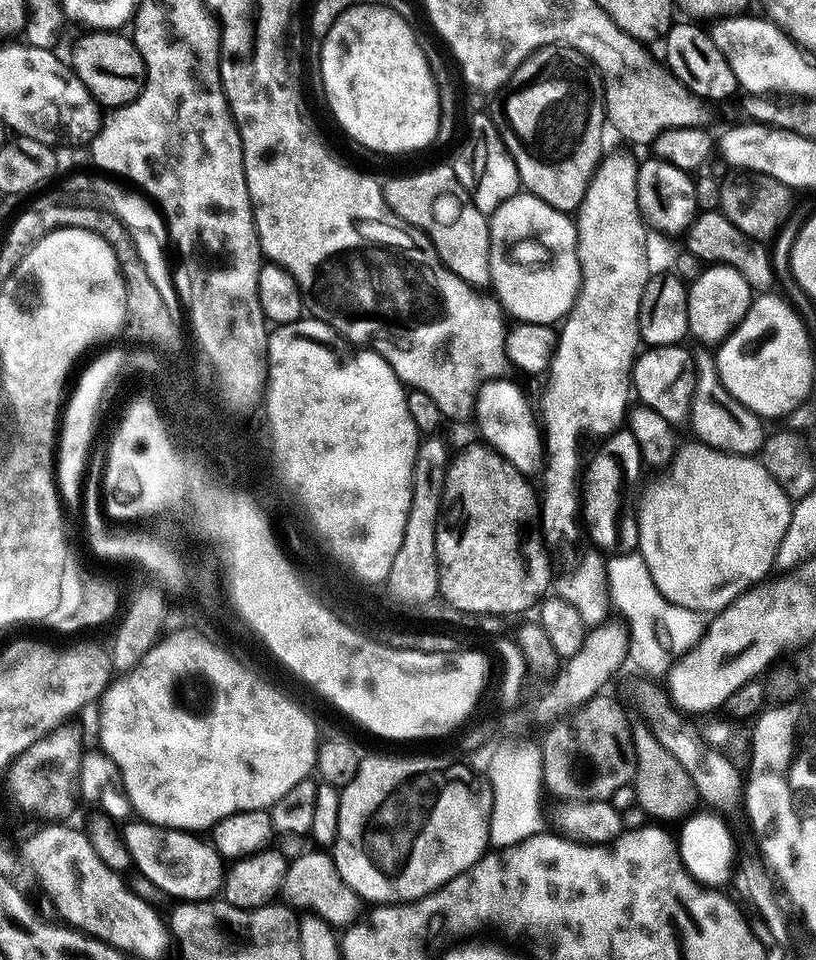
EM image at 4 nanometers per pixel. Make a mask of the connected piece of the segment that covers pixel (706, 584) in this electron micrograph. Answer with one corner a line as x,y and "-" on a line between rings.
681,443
677,447
676,456
657,475
660,476
657,480
649,482
648,489
640,496
640,504
638,500
636,508
636,521
640,535
638,554
646,562
646,570
650,570
650,578
654,578
654,586
658,586
660,593
674,606
682,606
686,610
694,610
701,614
715,614
721,612
730,602
737,600
747,588
761,583
771,573
768,571
773,571
778,554
778,542
782,542
782,534
786,534
786,526
790,526
793,501
789,500
778,486
778,482
770,478
770,474
759,459
752,456
736,456
733,452
719,452
709,444
691,443

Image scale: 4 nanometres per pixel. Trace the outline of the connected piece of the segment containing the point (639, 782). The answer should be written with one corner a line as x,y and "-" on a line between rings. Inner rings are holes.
633,723
632,737
636,747
634,787
639,811
642,810
646,815
653,816
656,819
653,821
656,822
668,822
664,820
680,822
691,817
697,811
696,804
701,803
691,774
682,766
682,762
678,762
678,758
674,758
674,754
670,754
670,750
666,750
666,746
662,746
662,742
658,742
658,738
654,738
647,724

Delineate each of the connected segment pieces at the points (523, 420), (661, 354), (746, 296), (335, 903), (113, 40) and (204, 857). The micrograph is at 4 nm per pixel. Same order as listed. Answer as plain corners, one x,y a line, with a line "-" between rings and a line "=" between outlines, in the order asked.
509,378
489,380
477,392
474,420
482,434
481,439
501,453
516,470
529,478
539,477
547,463
544,436
530,402
523,390
=
667,344
661,348
645,347
632,365
632,387
637,401
646,403
650,410
658,410
673,426
689,419
692,396
696,390
696,362
693,353
680,344
=
725,264
705,267
704,273
687,285
688,290
688,336
701,340
704,346
719,346
742,322
754,299
754,290
734,270
=
312,851
316,852
304,852
301,856
293,855
289,859
282,889
283,899
293,909
309,910
313,915
322,917
336,930
343,930
349,924
357,923
362,916
360,895
344,881
342,874
338,874
336,863
327,851
=
88,30
83,35
70,59
70,67
82,86
90,90
96,103
104,110
115,110
134,102
144,88
144,63
136,44
116,30
=
139,818
125,823
122,833
131,863
138,870
136,872
156,885
165,897
177,896
177,901
187,902
210,900
221,895
226,861
207,839
195,832
183,832
181,828
164,828
161,824
150,824

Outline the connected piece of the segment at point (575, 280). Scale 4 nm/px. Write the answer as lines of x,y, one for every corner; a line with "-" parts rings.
524,190
489,215
490,286
505,313
519,323
555,325
565,319
581,284
575,221

